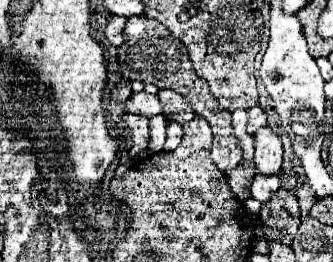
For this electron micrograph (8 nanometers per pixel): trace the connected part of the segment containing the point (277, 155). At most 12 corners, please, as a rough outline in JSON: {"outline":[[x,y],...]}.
{"outline":[[271,128],[255,138],[257,172],[279,174],[283,146]]}

